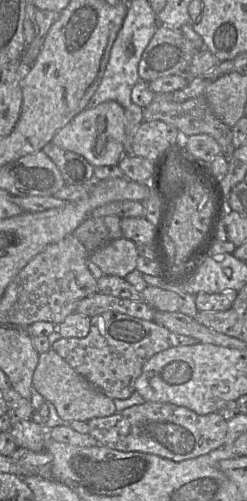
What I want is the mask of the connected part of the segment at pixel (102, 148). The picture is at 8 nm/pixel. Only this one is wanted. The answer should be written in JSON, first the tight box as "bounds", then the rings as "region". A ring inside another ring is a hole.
{"bounds":[52,101,125,167],"region":[[[107,101],[94,108],[86,108],[77,114],[67,125],[58,130],[52,142],[65,150],[83,156],[93,167],[118,165],[125,153],[125,108],[116,101]]]}

